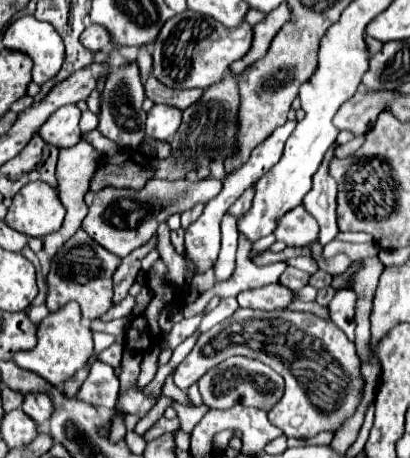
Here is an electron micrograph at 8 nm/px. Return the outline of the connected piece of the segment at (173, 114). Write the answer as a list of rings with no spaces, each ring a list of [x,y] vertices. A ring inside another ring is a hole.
[[[154,105],[148,111],[146,119],[146,133],[150,139],[168,141],[174,137],[182,123],[182,111],[172,105]]]

